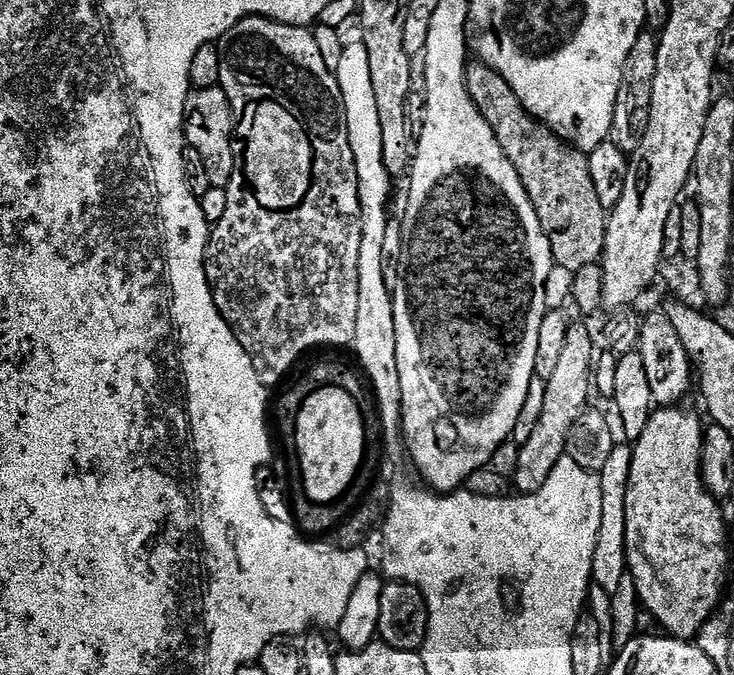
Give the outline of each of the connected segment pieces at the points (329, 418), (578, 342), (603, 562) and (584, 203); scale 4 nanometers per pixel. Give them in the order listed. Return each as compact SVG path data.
M319 392L312 395L312 400L306 401L306 406L297 414L294 454L300 459L299 479L304 492L316 496L316 500L336 496L336 492L352 480L356 464L366 463L364 416L360 409L362 404L349 392Z
M569 323L558 366L551 368L546 379L546 406L542 406L542 418L538 418L534 434L530 434L530 442L520 445L518 470L514 477L515 491L520 494L537 492L542 490L542 486L546 486L550 470L554 470L554 466L558 466L558 462L566 454L570 426L574 426L574 422L578 422L580 415L589 407L588 391L591 393L594 388L594 357L592 358L592 336L586 325Z
M620 442L610 452L609 460L606 461L602 470L598 474L599 486L602 487L602 513L601 529L598 530L598 542L595 543L595 562L592 564L592 581L595 586L589 587L587 603L590 605L591 619L598 622L601 637L608 638L612 635L611 630L611 594L616 592L622 576L627 573L627 560L625 558L625 534L626 534L626 490L628 489L630 466L632 465L631 445Z
M479 62L469 63L466 70L466 90L486 118L490 130L498 138L498 146L510 158L518 178L536 207L538 222L550 242L552 263L557 269L565 268L568 274L582 270L582 266L597 263L604 255L604 239L608 229L606 209L598 202L594 181L590 179L590 166L585 153L565 144L545 124L535 120L517 102L514 90L490 66Z

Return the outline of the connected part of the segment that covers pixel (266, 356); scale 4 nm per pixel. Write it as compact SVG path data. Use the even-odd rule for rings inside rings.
M247 16L245 20L239 20L231 30L228 31L226 39L222 44L220 53L220 82L219 87L223 88L226 98L232 103L233 113L238 117L234 124L234 136L237 141L244 143L244 149L238 152L238 170L232 175L231 182L228 183L228 201L226 202L226 214L222 214L222 218L211 229L208 238L208 252L204 256L204 269L206 270L206 278L208 285L212 291L214 302L218 306L218 310L222 314L222 318L230 326L232 333L238 338L238 342L246 350L246 354L250 354L250 358L254 362L254 370L258 374L258 378L262 379L267 386L274 386L280 380L280 376L284 376L296 364L302 352L308 352L311 348L344 348L353 343L356 338L356 327L358 326L358 254L362 250L362 210L360 209L360 195L358 194L358 170L354 162L354 150L350 150L350 138L348 137L348 123L344 117L344 99L342 98L342 90L340 83L336 81L335 71L330 67L330 60L324 57L324 52L320 49L320 44L311 36L307 27L299 24L283 24L277 20L270 20L267 16Z

